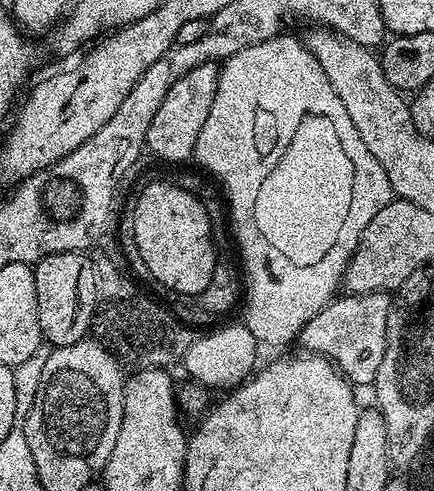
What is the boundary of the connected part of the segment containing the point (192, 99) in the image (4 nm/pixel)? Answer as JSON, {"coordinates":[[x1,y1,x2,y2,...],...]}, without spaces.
{"coordinates":[[208,60,195,66,195,70,187,70,187,74,167,90,167,98,163,98,159,110,155,110,155,118,151,118,151,126,147,126,145,148,148,151,153,151,161,160,185,160,193,156,199,130,203,130,207,114,211,114,211,102,215,102,218,75,218,65]]}

